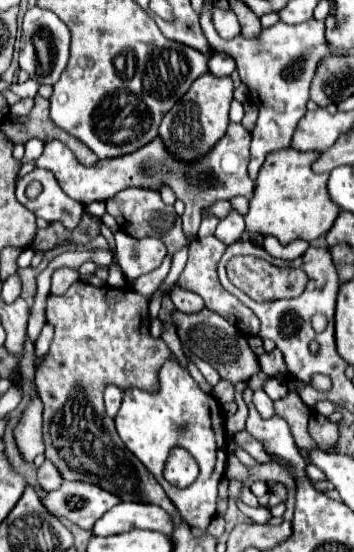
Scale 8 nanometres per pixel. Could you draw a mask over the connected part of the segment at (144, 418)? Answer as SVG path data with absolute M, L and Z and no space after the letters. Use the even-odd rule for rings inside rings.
M176 358L166 360L158 372L160 388L158 392L146 390L124 390L122 406L116 414L116 430L126 444L126 448L154 474L154 478L164 488L166 496L172 498L180 516L200 528L206 530L212 516L216 514L216 496L218 484L224 476L226 468L226 430L224 430L224 414L220 412L214 396L202 392L198 384L192 380L188 370L184 370ZM172 446L182 446L196 458L200 466L200 476L190 488L176 488L168 484L162 476L164 462L170 454Z

